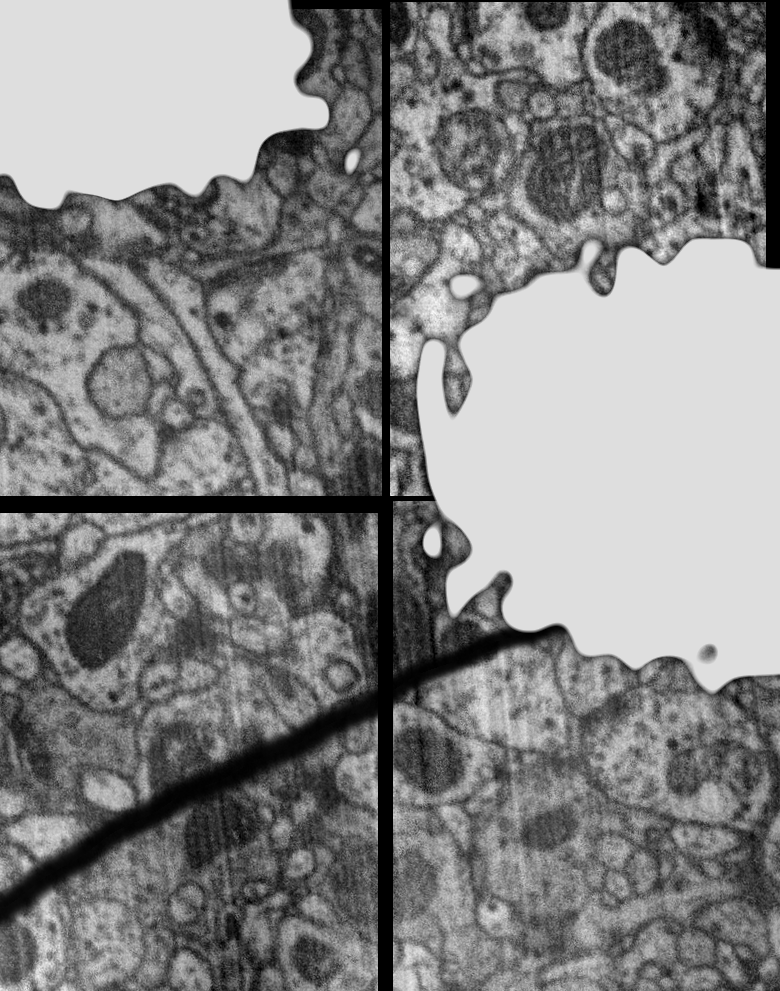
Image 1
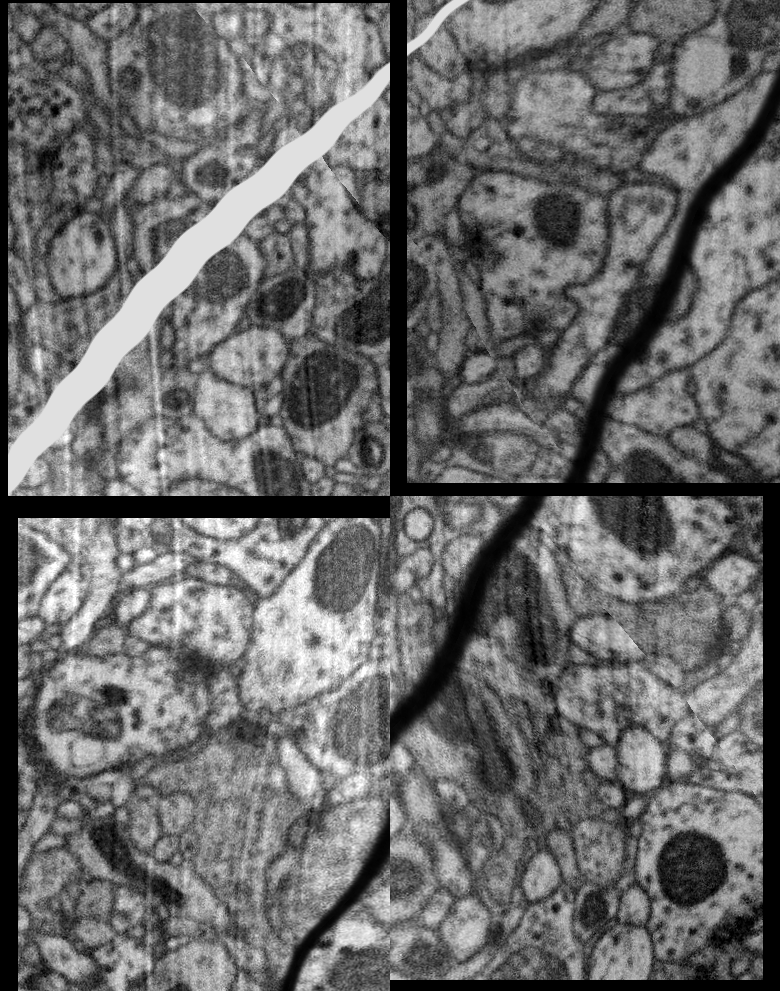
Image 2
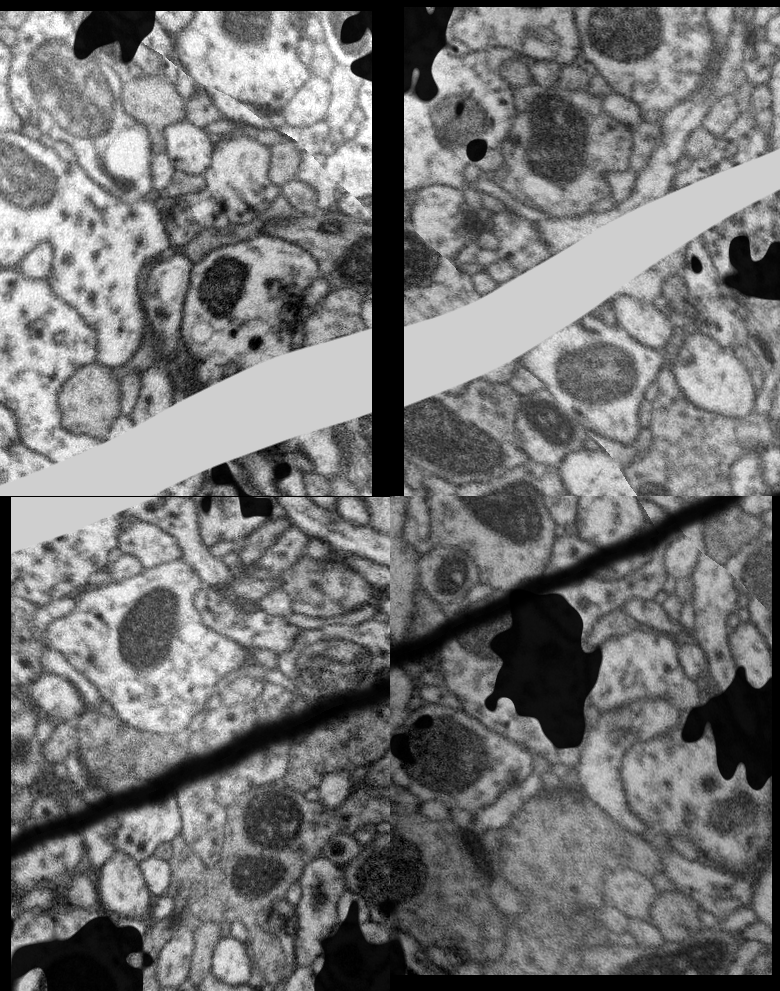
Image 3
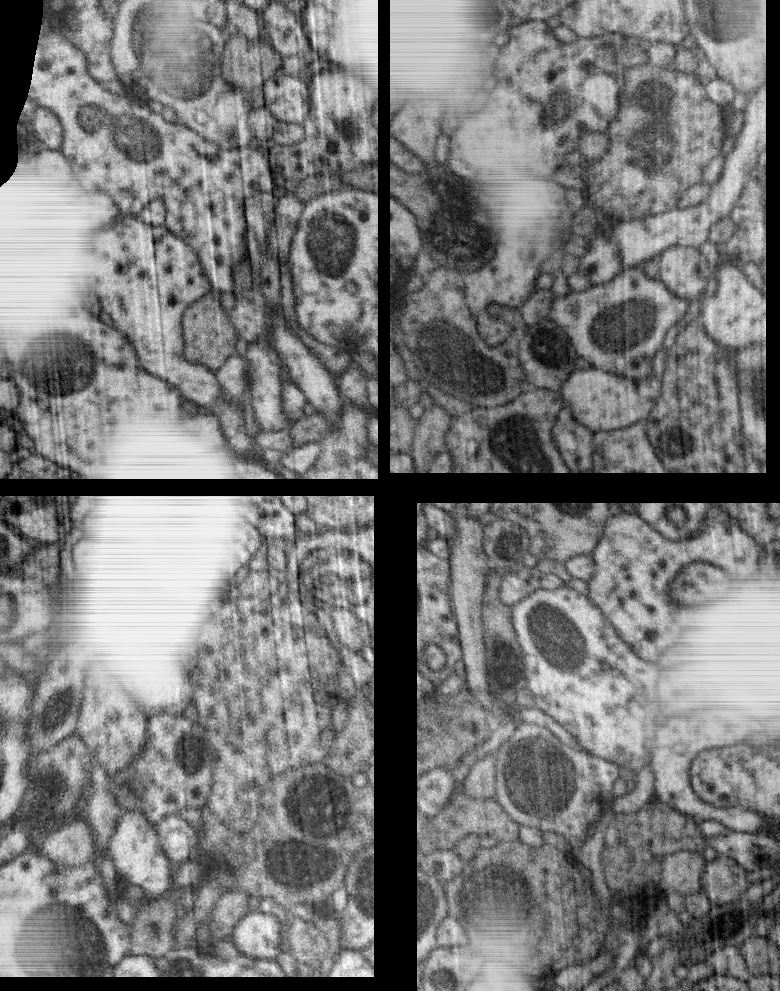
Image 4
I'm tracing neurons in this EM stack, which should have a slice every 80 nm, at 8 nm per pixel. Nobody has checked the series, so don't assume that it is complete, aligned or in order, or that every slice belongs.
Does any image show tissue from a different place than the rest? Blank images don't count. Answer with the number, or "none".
none

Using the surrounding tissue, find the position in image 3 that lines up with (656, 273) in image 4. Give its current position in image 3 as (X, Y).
(615, 327)

